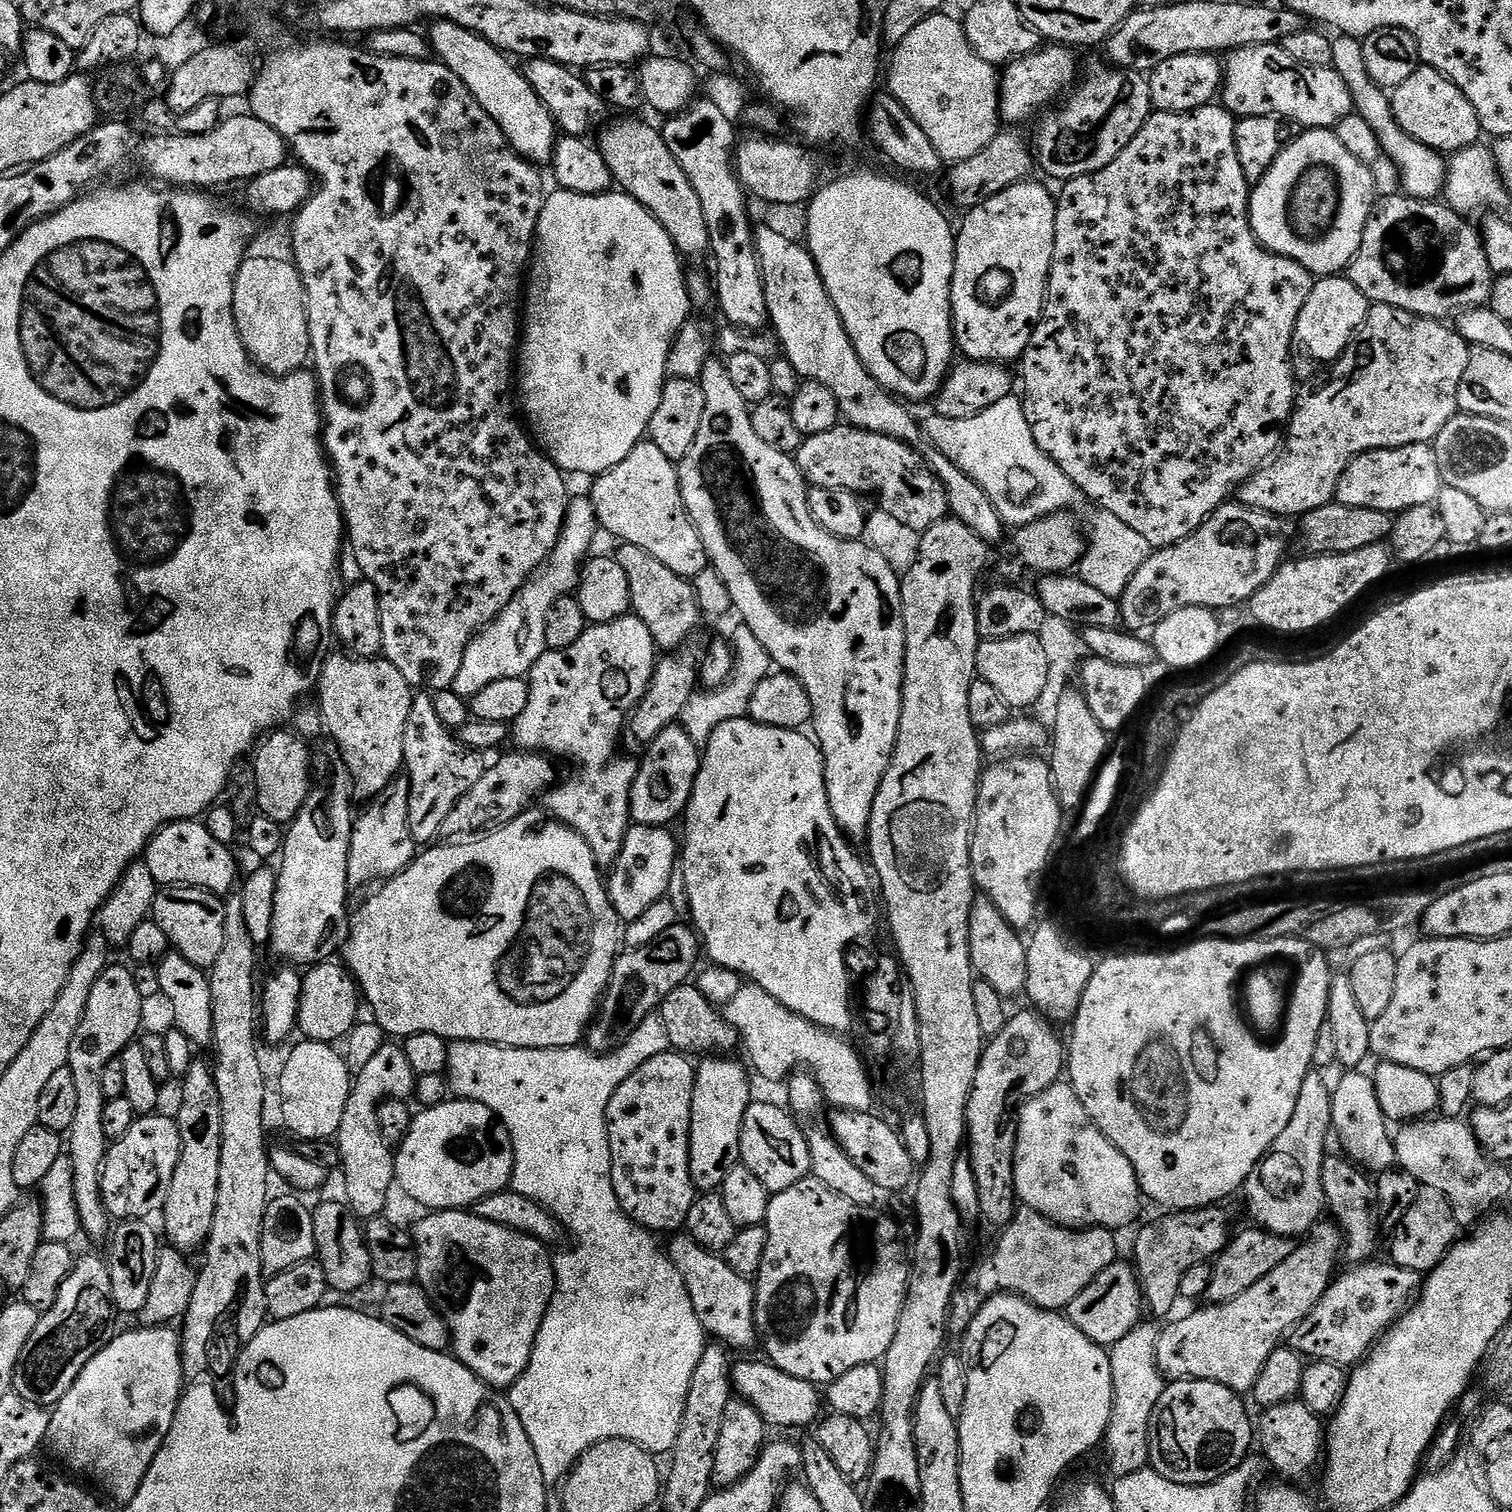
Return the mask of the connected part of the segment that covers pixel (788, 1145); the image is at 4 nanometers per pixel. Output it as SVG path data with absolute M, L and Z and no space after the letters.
M754 1102L746 1110L740 1139L740 1164L766 1186L769 1194L790 1190L794 1182L802 1182L812 1170L810 1146L805 1129L796 1125L796 1120L784 1108L776 1104Z

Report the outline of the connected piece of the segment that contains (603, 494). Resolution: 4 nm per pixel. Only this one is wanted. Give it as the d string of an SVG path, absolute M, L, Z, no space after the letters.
M650 442L636 444L634 450L630 450L630 454L622 458L622 462L618 462L618 466L614 466L609 472L601 472L591 484L590 499L596 511L597 525L603 531L605 528L610 535L617 536L617 541L638 546L646 550L646 554L654 554L654 558L658 558L658 562L662 562L666 570L674 570L674 574L685 578L702 574L702 570L709 568L706 546L682 502L677 465L666 458L666 454L658 450L658 446Z

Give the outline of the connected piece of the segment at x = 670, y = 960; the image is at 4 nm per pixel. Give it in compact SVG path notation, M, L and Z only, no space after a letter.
M677 922L662 930L662 934L658 934L658 938L654 938L654 942L646 946L621 951L617 955L616 965L612 967L612 977L604 992L604 999L588 1026L587 1047L601 1054L621 1048L630 1034L634 1034L634 1030L642 1026L644 1019L660 1008L661 1001L671 991L693 979L699 956L702 956L702 941L696 935L695 928L684 922Z

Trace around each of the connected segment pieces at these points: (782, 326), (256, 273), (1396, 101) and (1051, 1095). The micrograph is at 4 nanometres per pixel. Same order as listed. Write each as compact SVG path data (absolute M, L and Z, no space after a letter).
M757 227L755 234L770 328L782 349L783 359L789 360L804 380L817 380L827 386L834 398L838 398L841 417L853 428L892 436L903 444L919 445L921 421L915 420L908 409L911 407L887 392L858 358L858 350L854 350L854 342L846 334L846 326L807 247L776 228Z
M252 254L245 259L234 282L234 318L238 334L257 366L273 376L301 371L313 355L304 283L295 263L276 262Z
M1427 66L1416 68L1414 74L1410 74L1410 78L1406 78L1406 82L1391 93L1390 99L1398 126L1402 126L1410 138L1430 146L1436 152L1460 152L1481 139L1478 110L1474 110L1474 106L1470 106L1470 98L1466 98L1466 94L1462 94L1462 90L1438 70Z
M1068 1082L1052 1084L1042 1090L1042 1094L1020 1105L1016 1121L1014 1182L1017 1197L1027 1207L1064 1228L1121 1230L1134 1223L1140 1214L1142 1193L1130 1158L1126 1158L1126 1154L1122 1154L1122 1150L1118 1150L1102 1130L1098 1130L1090 1114L1086 1114L1086 1106Z

